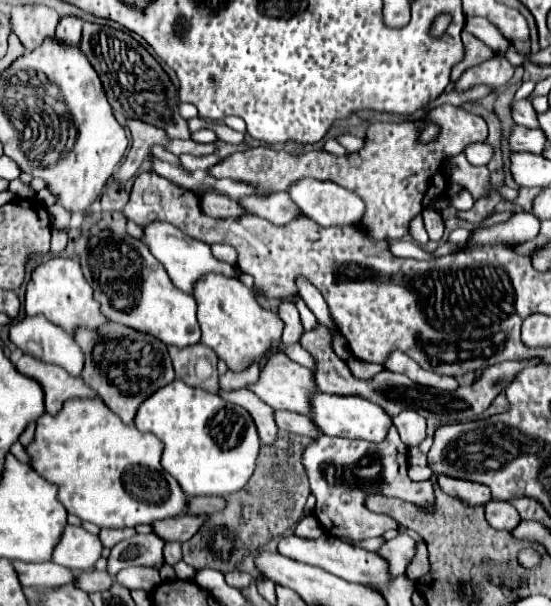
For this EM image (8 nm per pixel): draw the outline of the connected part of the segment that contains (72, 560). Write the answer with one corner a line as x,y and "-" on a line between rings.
67,525
57,547
53,549
51,561
75,571
89,571
101,557
101,549
103,545
97,535
91,535
83,527

